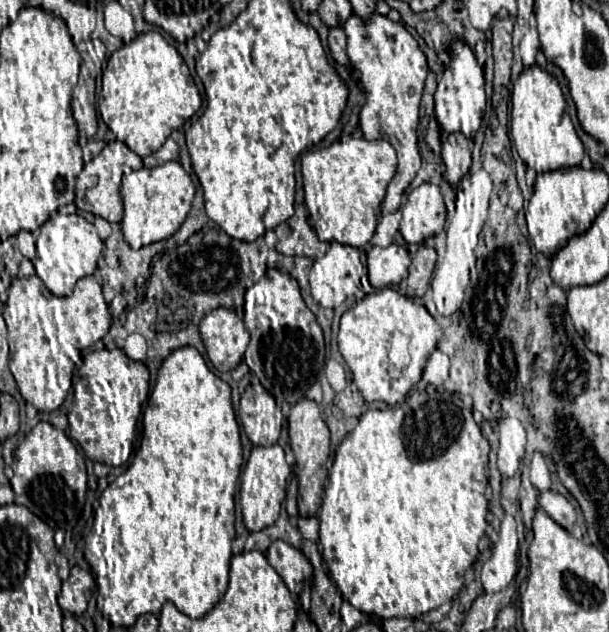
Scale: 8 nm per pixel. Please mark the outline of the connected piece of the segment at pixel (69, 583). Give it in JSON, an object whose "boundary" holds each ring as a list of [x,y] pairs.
{"boundary":[[[78,566],[72,567],[69,578],[62,583],[59,606],[74,615],[83,614],[94,587],[95,579],[91,573]]]}

